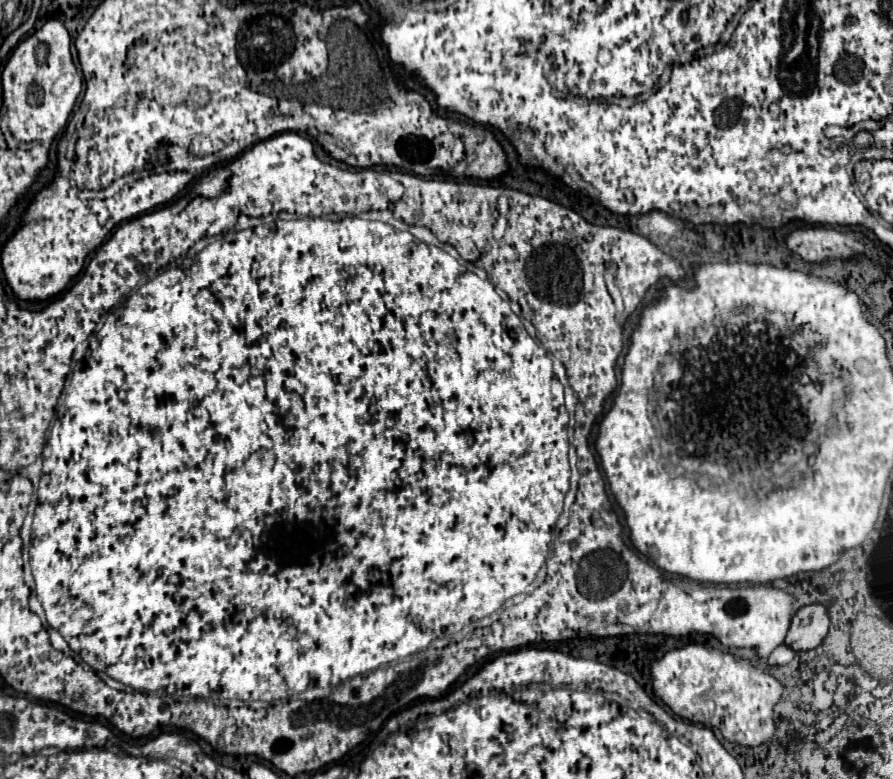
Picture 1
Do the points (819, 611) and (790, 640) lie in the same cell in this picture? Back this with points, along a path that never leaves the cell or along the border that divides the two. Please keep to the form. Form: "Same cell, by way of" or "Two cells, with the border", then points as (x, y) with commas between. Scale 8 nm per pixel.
Same cell, by way of (810, 631)

